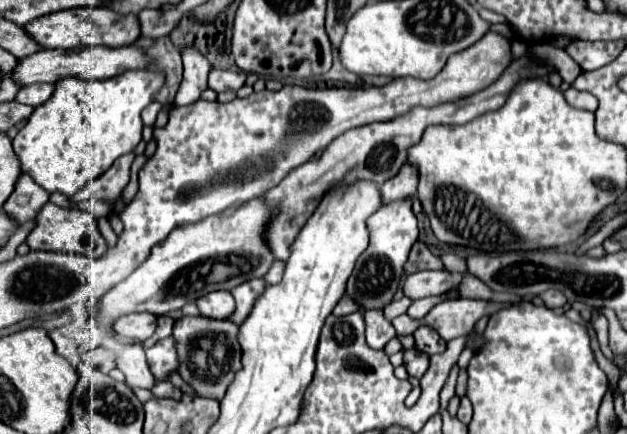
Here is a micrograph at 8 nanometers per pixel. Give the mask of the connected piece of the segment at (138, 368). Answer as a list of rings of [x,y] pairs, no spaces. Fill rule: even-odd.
[[[104,337],[102,345],[108,349],[116,349],[118,369],[126,375],[126,383],[132,389],[148,389],[150,391],[156,385],[156,379],[148,369],[142,345],[120,345],[110,337]]]

